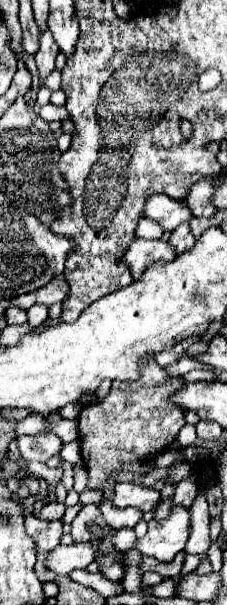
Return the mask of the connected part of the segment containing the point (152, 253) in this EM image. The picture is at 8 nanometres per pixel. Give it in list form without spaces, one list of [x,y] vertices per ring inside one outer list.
[[[133,239],[133,243],[125,251],[125,263],[129,265],[135,281],[155,261],[169,263],[171,259],[175,259],[173,247],[167,241],[159,241],[159,239]]]

